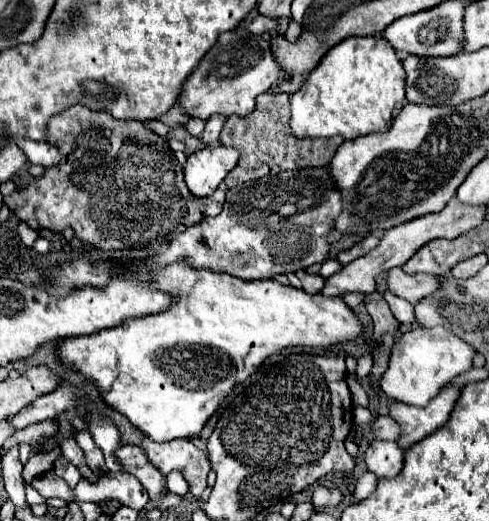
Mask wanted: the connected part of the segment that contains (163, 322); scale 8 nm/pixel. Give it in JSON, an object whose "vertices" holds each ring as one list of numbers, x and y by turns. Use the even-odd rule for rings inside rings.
{"vertices":[[175,263,175,267,165,267,157,273,157,285,177,299,169,311,129,319,117,329,103,329,87,337,69,337,59,345,61,361,93,379,101,397,157,443,199,437,223,399,257,373,267,357,297,345,329,349,333,345,353,343,363,333,363,323,341,297,309,295,303,289,285,287,275,279,241,281,227,273,197,271,185,263]]}

